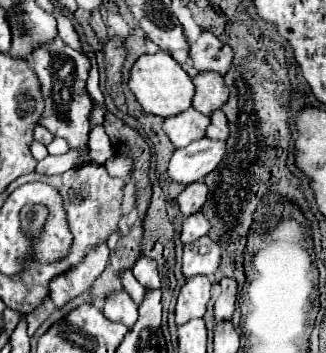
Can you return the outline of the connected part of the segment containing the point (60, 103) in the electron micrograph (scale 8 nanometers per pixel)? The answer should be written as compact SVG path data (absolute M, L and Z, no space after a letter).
M54 39L50 45L44 45L34 51L34 73L38 75L42 97L44 97L44 111L42 119L38 119L38 125L46 127L54 137L62 137L68 141L70 151L82 151L82 155L76 159L74 167L84 167L88 161L88 153L84 151L84 145L88 141L88 115L92 111L92 101L86 91L86 79L88 79L90 61L70 49L62 39Z

